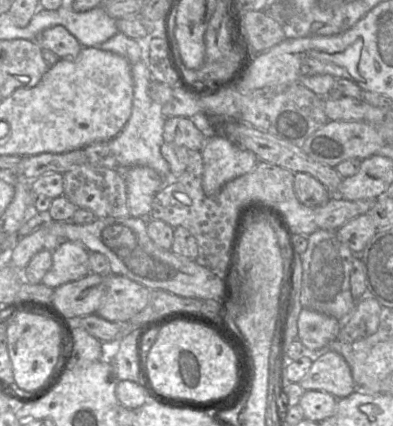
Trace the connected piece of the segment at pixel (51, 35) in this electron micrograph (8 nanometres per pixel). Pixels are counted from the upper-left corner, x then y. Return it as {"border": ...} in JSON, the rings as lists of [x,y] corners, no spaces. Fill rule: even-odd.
{"border":[[[56,25],[41,31],[34,42],[42,49],[48,49],[60,59],[71,59],[78,55],[83,46],[64,26]]]}

